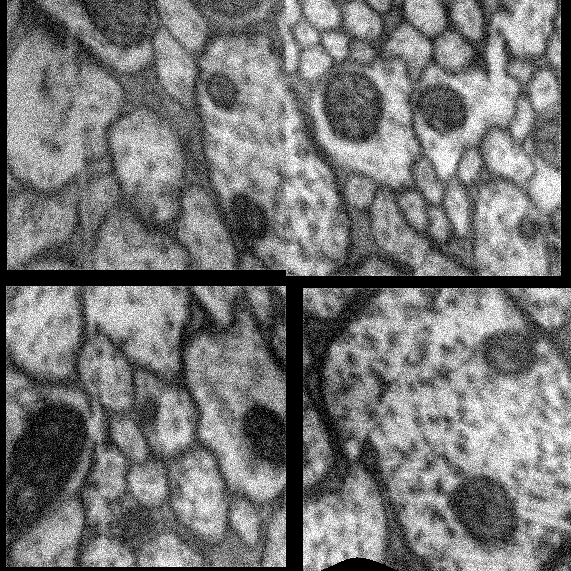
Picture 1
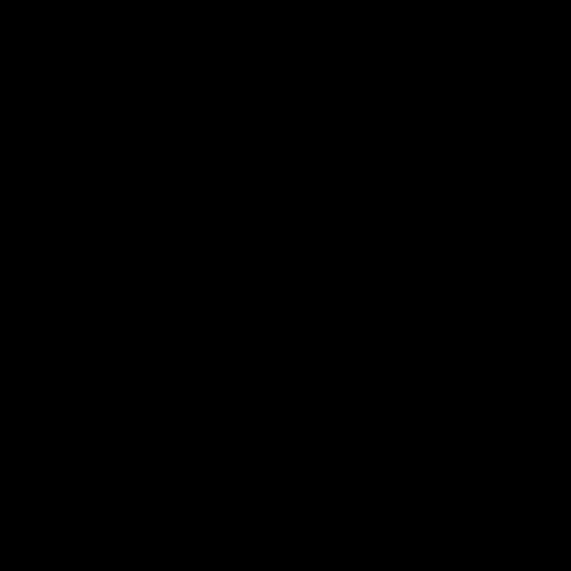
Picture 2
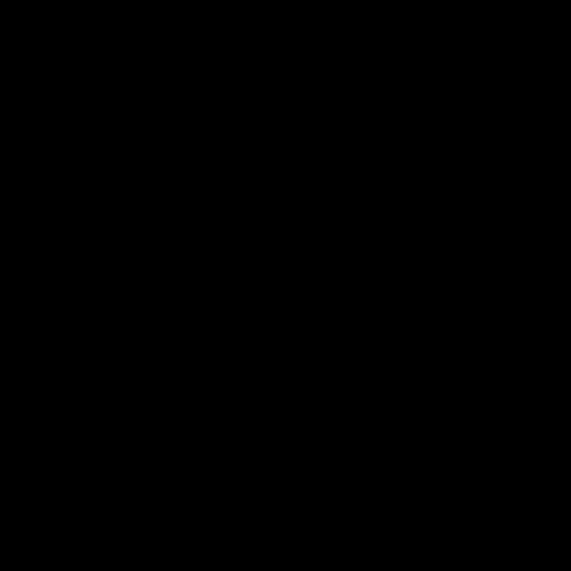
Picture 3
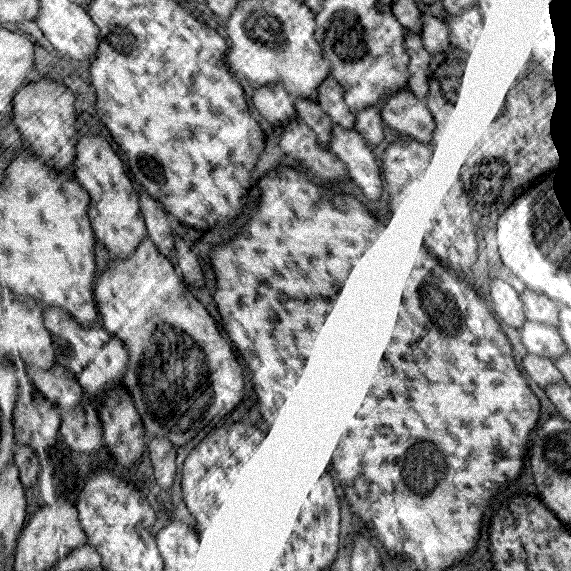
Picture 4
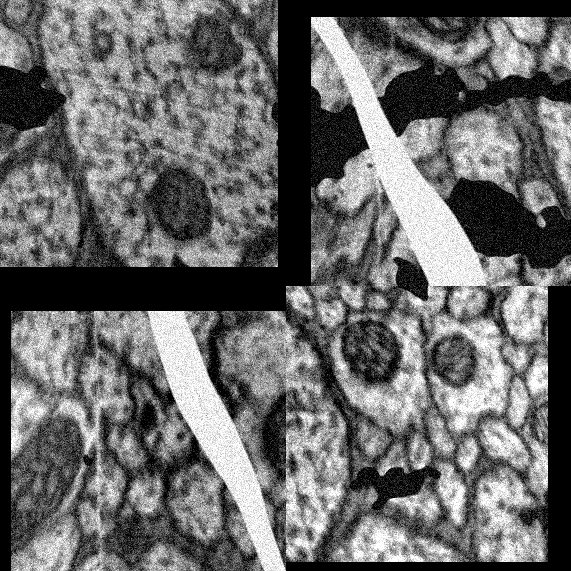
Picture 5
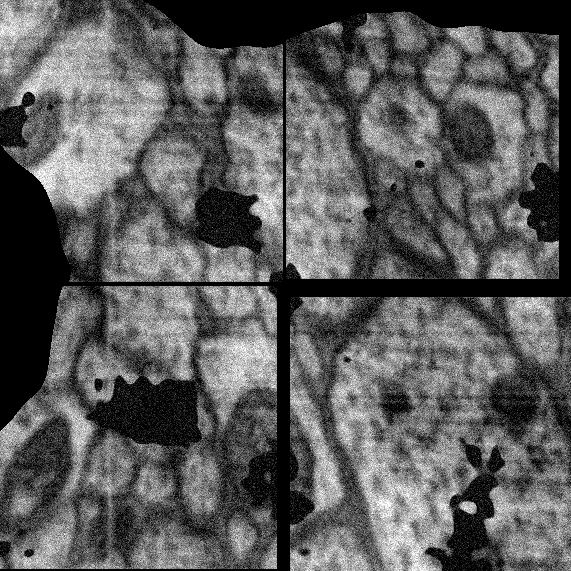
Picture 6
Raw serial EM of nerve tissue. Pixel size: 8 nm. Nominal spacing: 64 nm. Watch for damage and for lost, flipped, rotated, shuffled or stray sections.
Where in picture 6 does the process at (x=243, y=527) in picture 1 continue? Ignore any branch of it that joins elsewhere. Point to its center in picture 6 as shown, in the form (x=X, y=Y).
(x=243, y=533)

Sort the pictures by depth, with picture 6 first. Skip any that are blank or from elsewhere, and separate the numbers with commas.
6, 4, 5, 1

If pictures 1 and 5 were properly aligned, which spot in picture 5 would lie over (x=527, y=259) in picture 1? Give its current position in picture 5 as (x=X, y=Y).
(x=530, y=551)

